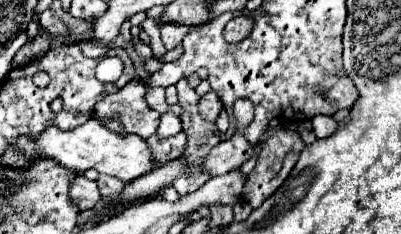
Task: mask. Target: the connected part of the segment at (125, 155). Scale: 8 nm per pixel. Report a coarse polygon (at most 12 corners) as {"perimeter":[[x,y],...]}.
{"perimeter":[[89,118],[19,138],[25,156],[55,158],[133,182],[157,168],[147,142]]}

